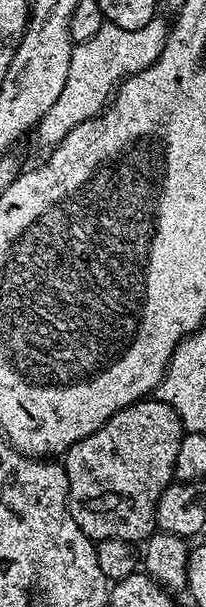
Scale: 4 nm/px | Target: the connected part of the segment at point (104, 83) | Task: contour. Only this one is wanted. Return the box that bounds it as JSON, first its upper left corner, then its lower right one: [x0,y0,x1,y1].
[34,18,170,146]

